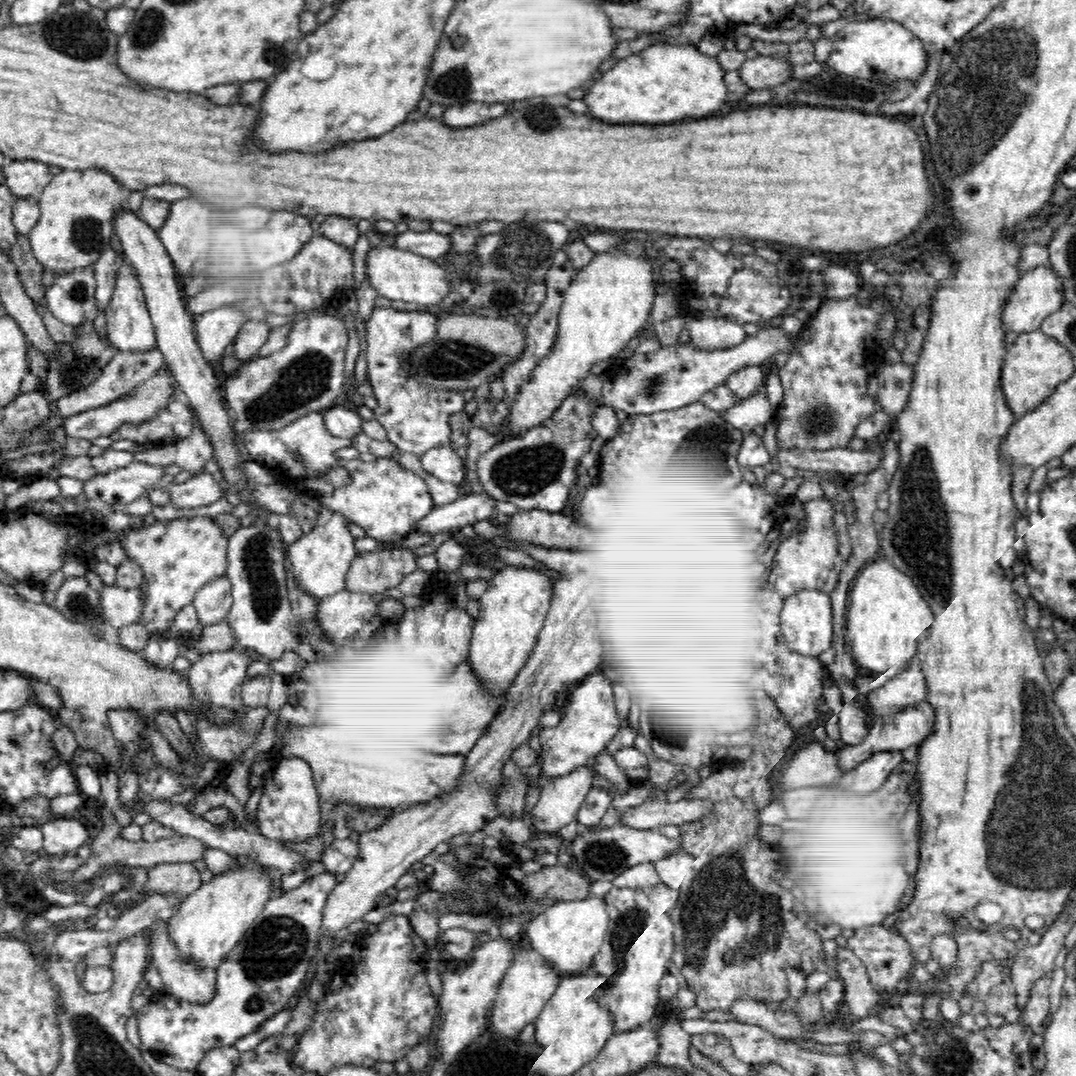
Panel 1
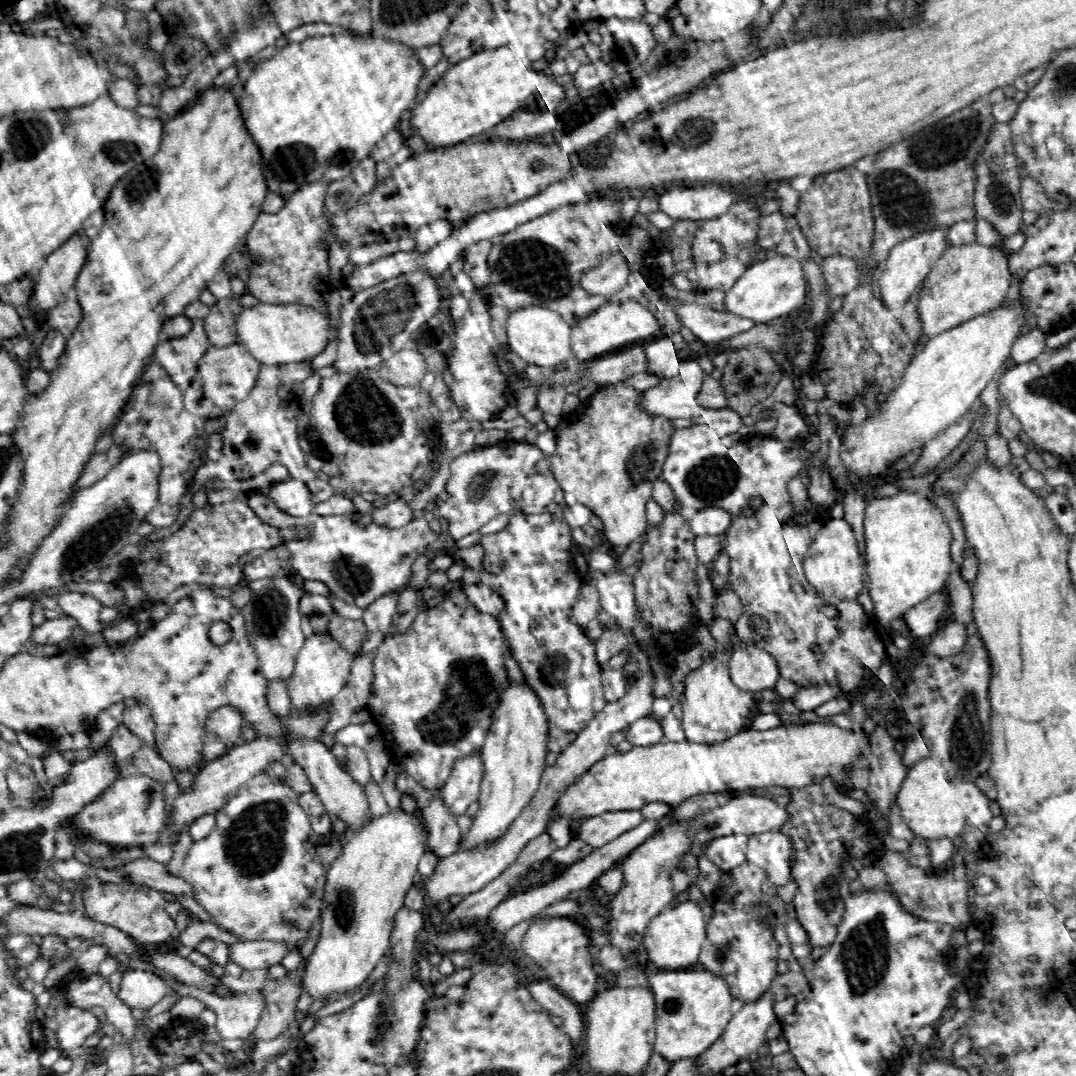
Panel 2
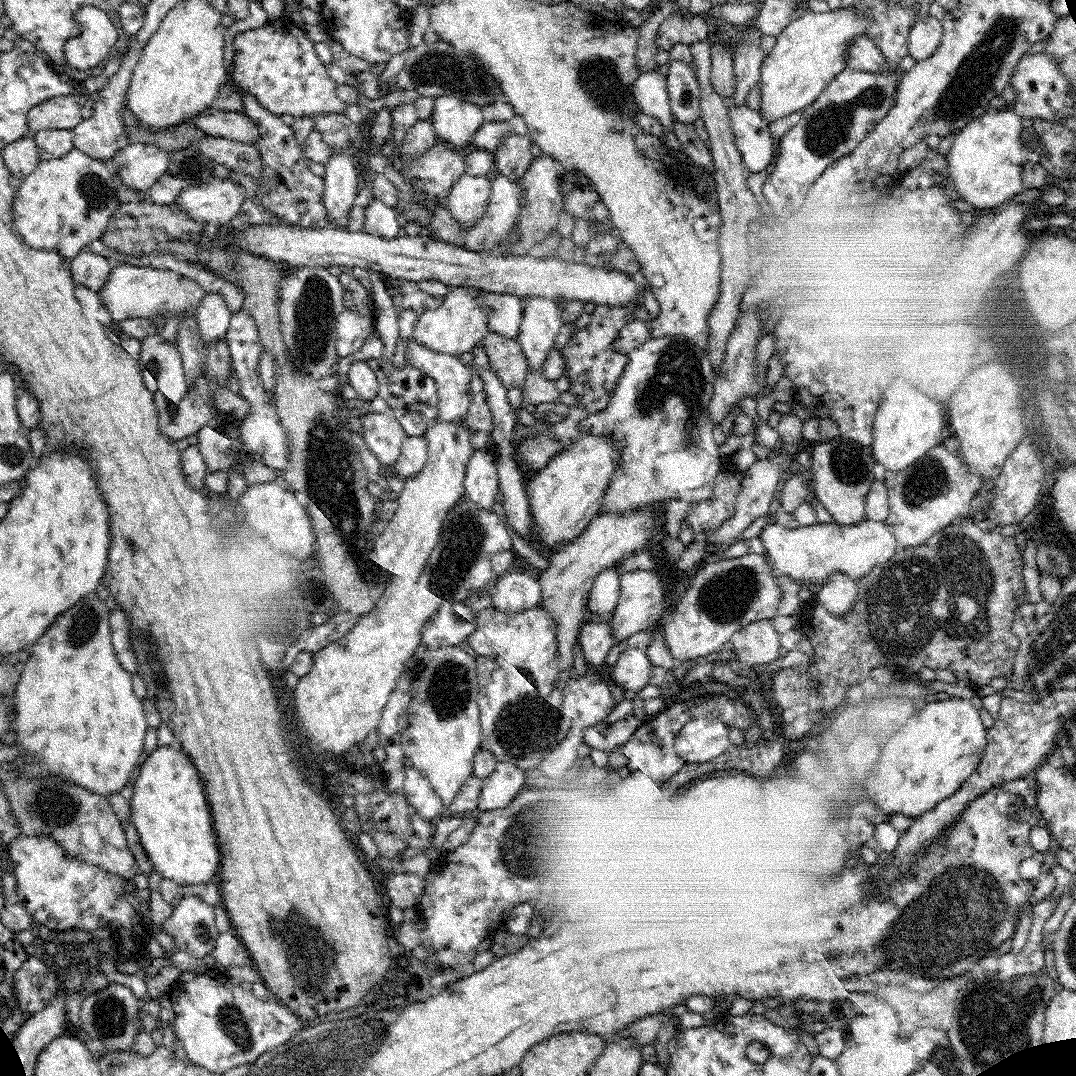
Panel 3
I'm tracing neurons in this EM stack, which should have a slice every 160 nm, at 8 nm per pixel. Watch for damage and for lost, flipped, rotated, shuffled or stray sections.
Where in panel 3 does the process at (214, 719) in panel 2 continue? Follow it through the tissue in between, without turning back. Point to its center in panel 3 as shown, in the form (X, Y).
(467, 201)

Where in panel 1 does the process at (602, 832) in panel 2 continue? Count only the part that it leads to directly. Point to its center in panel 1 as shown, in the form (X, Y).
(558, 804)

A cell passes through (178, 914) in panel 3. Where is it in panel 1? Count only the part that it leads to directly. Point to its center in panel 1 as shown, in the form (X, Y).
(759, 73)

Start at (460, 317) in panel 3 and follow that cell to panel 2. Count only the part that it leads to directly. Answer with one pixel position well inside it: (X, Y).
(322, 667)

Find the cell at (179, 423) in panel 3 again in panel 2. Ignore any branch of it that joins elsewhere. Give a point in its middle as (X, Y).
(179, 355)

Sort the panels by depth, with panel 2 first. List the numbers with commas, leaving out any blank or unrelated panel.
2, 1, 3

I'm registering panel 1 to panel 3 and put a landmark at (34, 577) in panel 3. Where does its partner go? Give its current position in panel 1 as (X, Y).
(401, 31)

